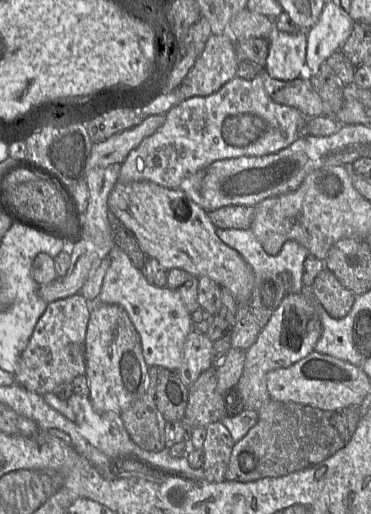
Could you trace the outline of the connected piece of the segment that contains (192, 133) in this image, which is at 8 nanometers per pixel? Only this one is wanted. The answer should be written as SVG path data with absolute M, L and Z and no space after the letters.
M236 76L217 92L208 96L188 98L175 105L165 115L163 125L143 139L121 163L119 182L150 181L163 187L178 188L185 177L214 161L279 152L296 141L299 138L298 128L307 124L307 118L299 110L276 103L269 97L261 76L252 80Z

